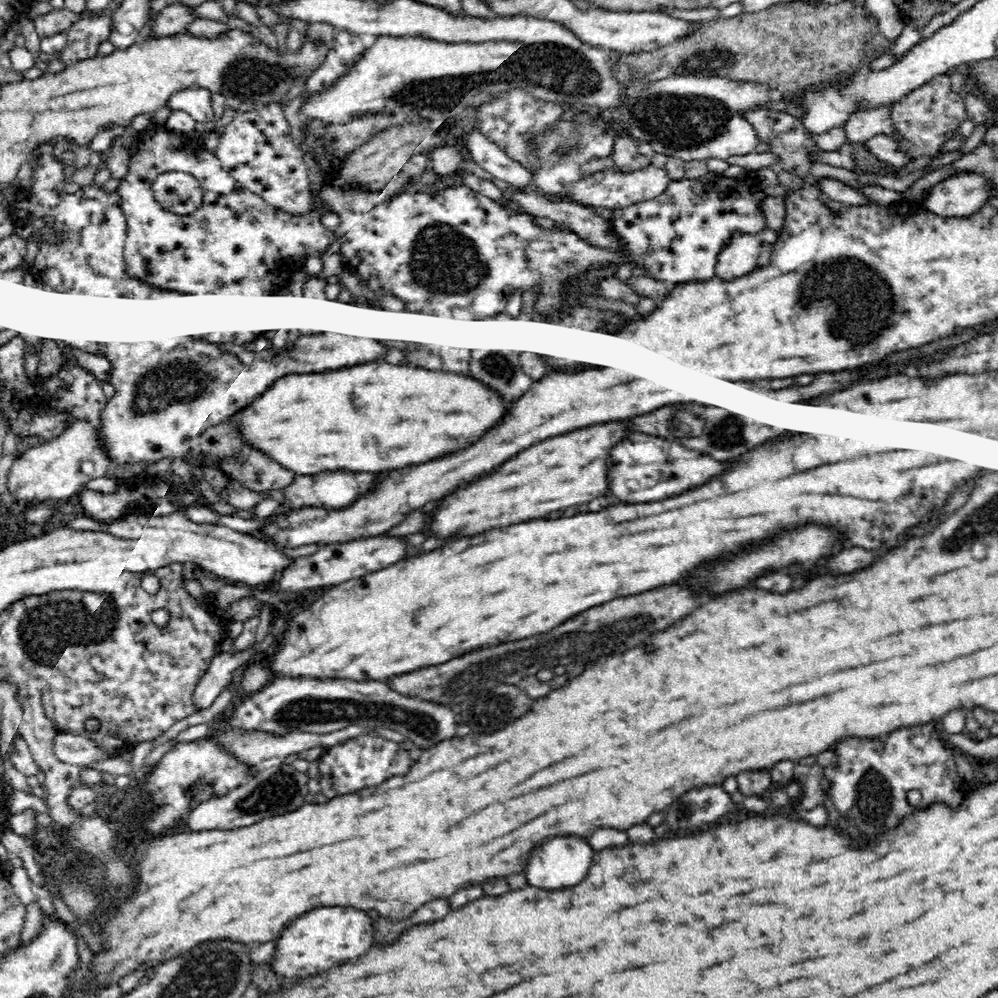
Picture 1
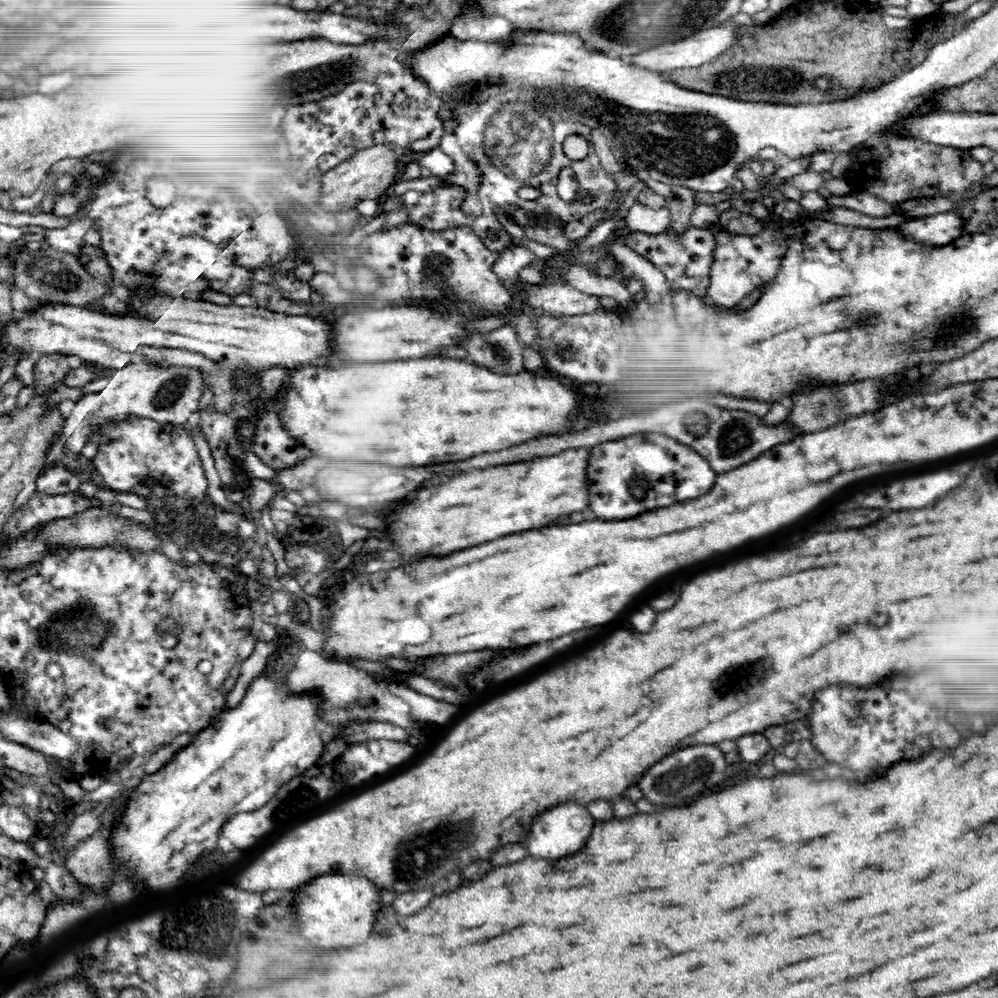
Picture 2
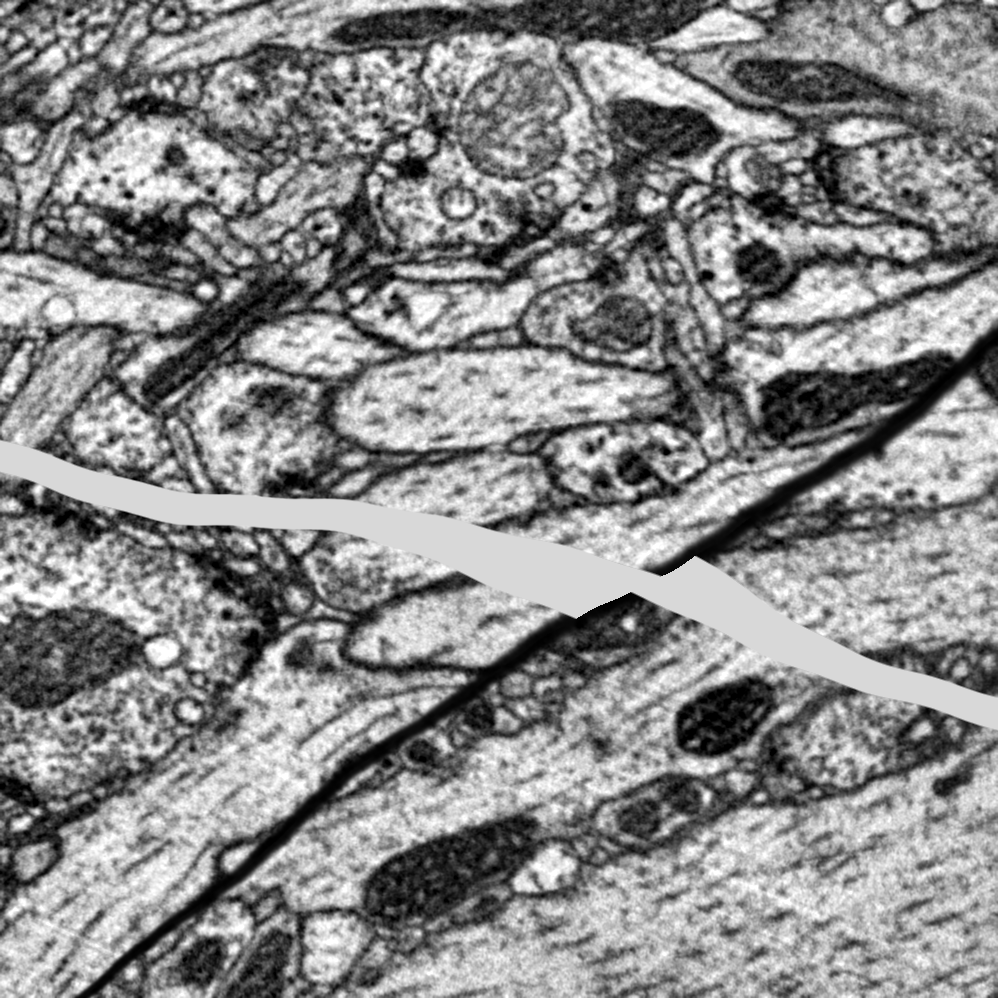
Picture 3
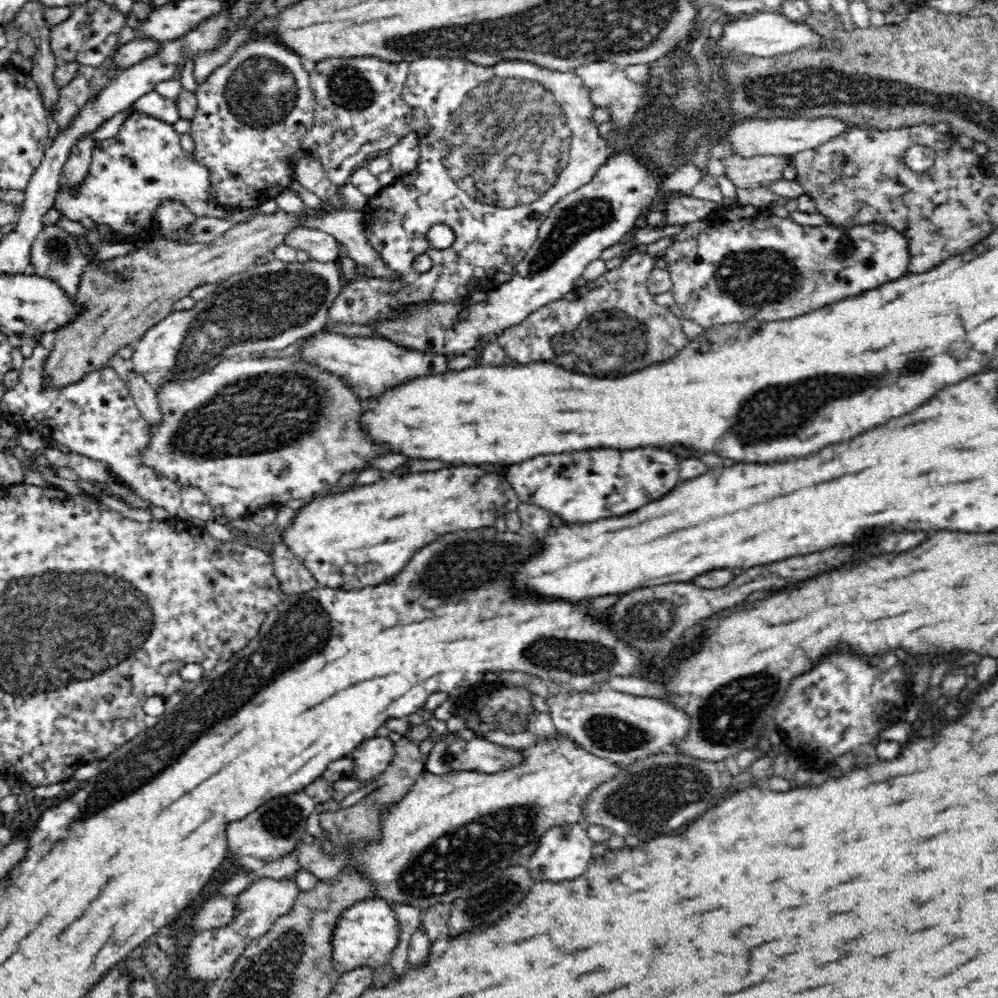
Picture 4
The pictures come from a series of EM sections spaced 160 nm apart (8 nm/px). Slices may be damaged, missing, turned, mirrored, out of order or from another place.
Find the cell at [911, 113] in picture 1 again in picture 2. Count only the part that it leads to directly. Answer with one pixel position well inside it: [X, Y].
[895, 169]

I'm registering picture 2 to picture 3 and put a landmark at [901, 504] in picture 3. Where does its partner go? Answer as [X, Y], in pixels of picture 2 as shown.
[908, 499]

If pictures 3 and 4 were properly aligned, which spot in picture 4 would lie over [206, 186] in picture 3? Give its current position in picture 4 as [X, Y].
[198, 205]

